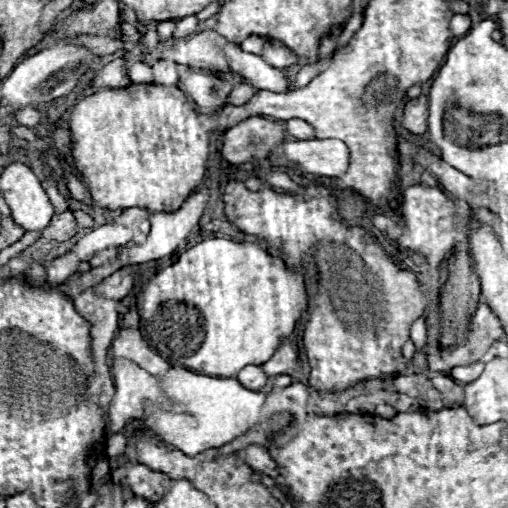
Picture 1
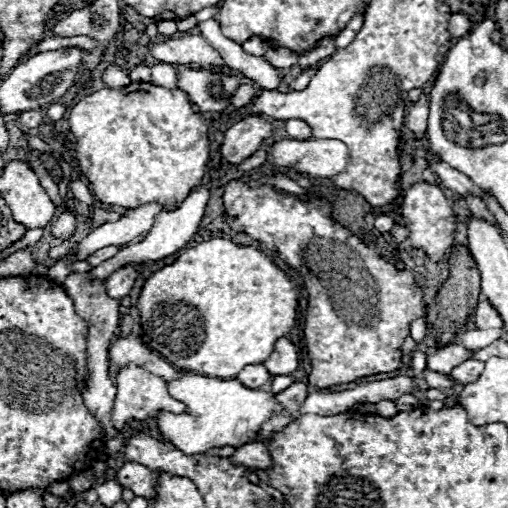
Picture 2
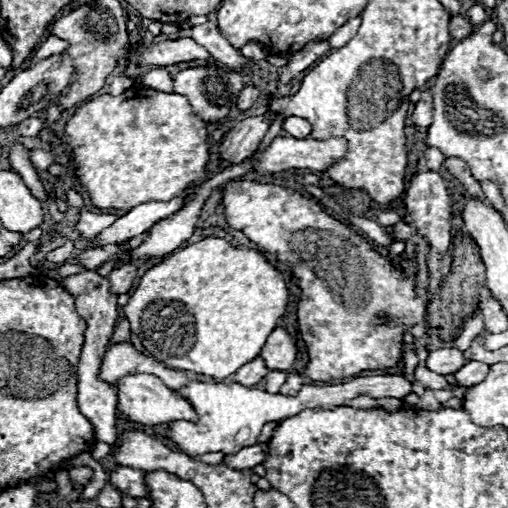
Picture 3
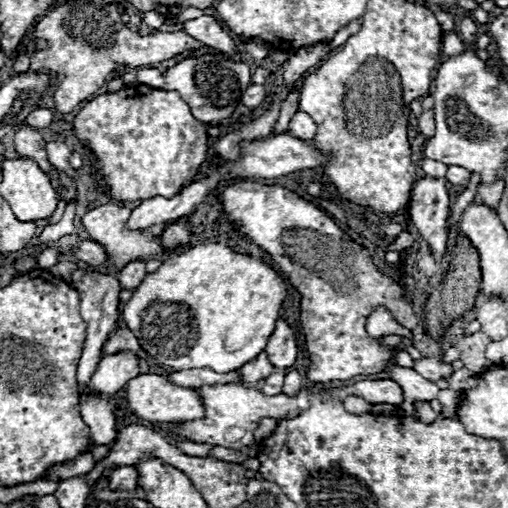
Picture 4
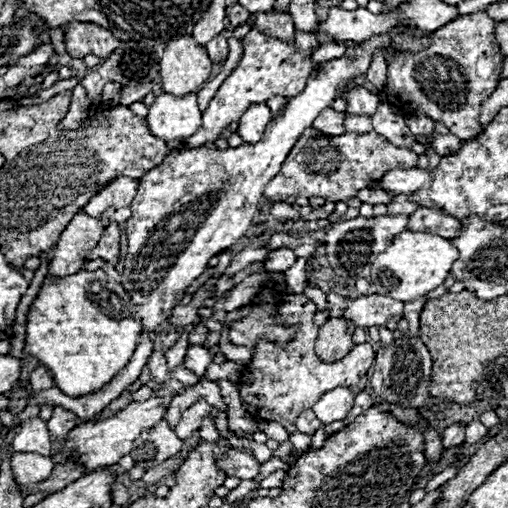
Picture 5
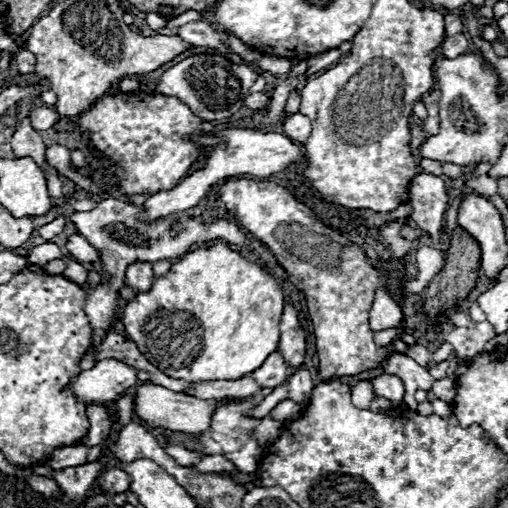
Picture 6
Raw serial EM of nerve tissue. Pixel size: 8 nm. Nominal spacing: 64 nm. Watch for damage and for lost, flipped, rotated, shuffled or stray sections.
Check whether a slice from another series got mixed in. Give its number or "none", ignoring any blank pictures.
5

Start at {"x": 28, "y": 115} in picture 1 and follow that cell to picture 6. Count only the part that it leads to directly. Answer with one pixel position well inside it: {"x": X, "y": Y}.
{"x": 44, "y": 119}

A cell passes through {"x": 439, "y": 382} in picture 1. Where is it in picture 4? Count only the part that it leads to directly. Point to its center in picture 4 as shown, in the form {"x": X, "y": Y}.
{"x": 417, "y": 388}

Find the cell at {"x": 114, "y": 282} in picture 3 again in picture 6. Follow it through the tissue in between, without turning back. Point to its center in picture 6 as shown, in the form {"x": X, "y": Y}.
{"x": 139, "y": 275}

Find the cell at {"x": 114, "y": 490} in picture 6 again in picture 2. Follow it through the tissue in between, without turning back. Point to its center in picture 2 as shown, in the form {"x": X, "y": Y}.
{"x": 142, "y": 481}

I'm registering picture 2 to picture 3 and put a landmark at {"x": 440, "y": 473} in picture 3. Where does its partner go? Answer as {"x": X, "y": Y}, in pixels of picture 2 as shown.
{"x": 435, "y": 475}

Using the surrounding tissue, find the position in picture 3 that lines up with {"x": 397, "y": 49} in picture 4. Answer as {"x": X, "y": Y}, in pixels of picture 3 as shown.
{"x": 399, "y": 43}

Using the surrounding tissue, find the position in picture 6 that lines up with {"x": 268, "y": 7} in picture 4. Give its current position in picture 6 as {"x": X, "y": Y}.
{"x": 269, "y": 15}

